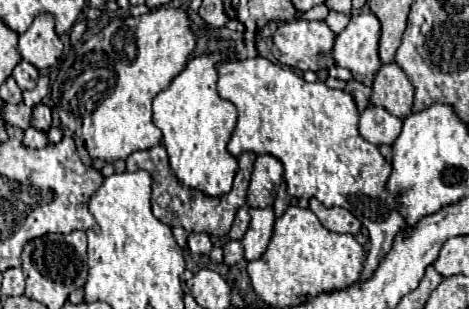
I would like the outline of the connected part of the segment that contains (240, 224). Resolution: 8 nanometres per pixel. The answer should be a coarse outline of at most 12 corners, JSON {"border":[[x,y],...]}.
{"border":[[248,205],[240,207],[230,229],[232,239],[242,239],[248,225]]}

